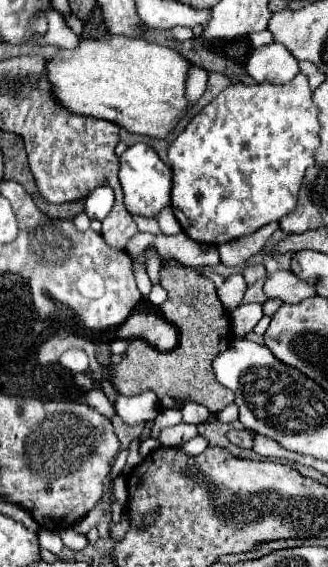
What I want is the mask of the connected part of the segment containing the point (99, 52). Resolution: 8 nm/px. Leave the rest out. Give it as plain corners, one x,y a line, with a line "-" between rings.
110,35
102,39
80,39
76,49
60,49
54,59
46,61
46,79
50,81
52,97
62,109
72,115
96,117
126,127
130,133
144,133
150,137
166,137
178,117
182,117
190,105
184,99
184,79
188,61
176,51
124,35

